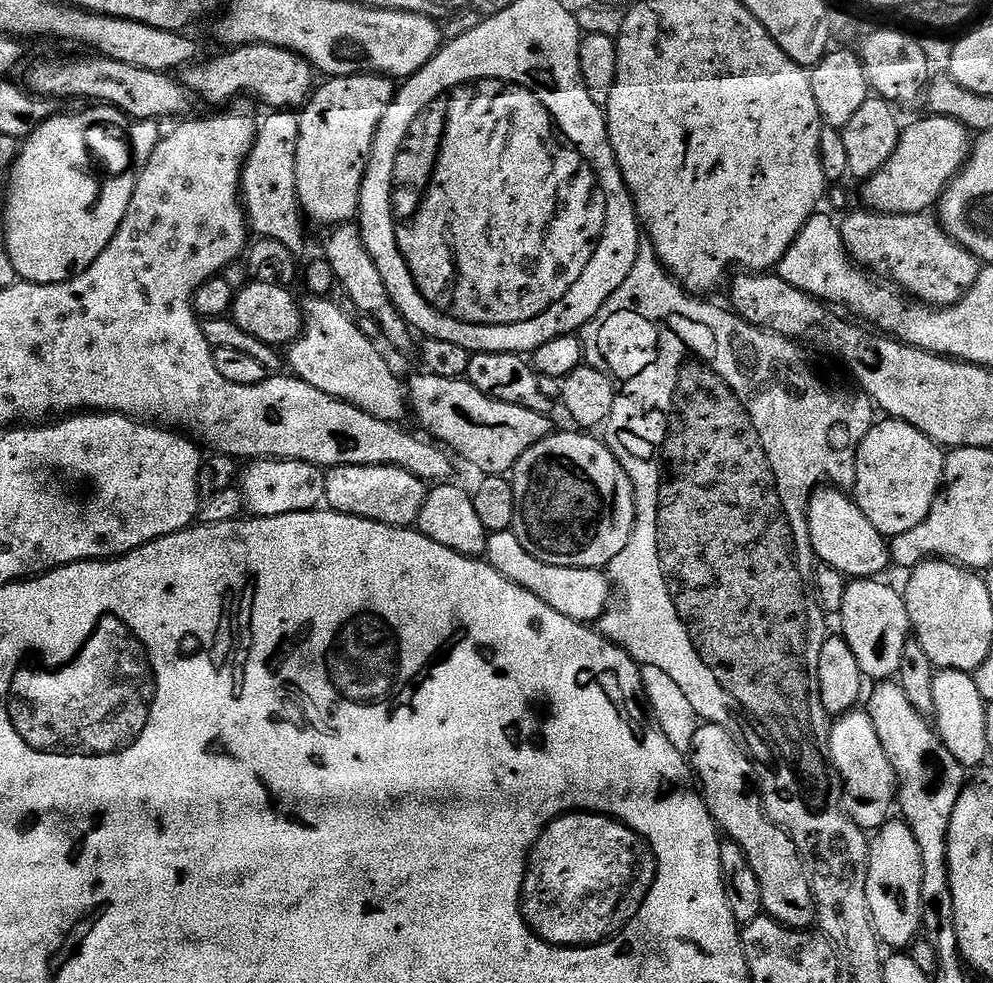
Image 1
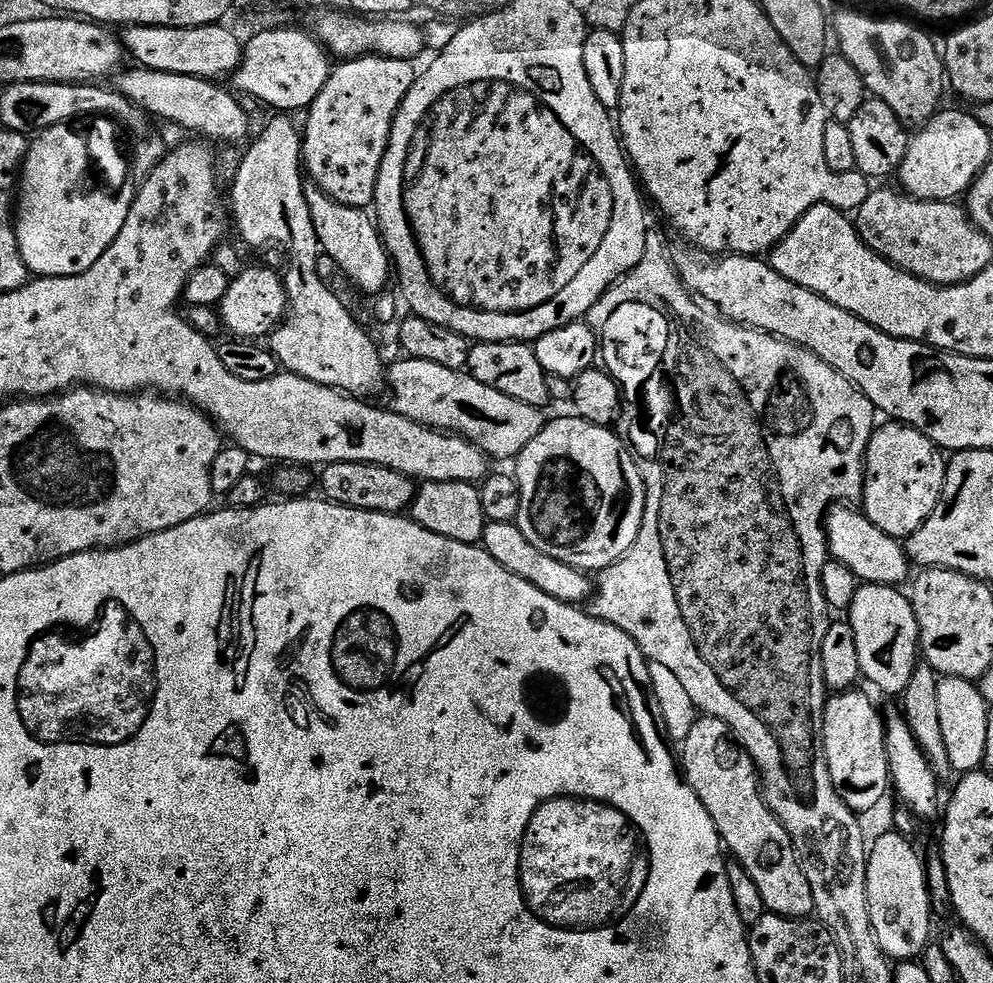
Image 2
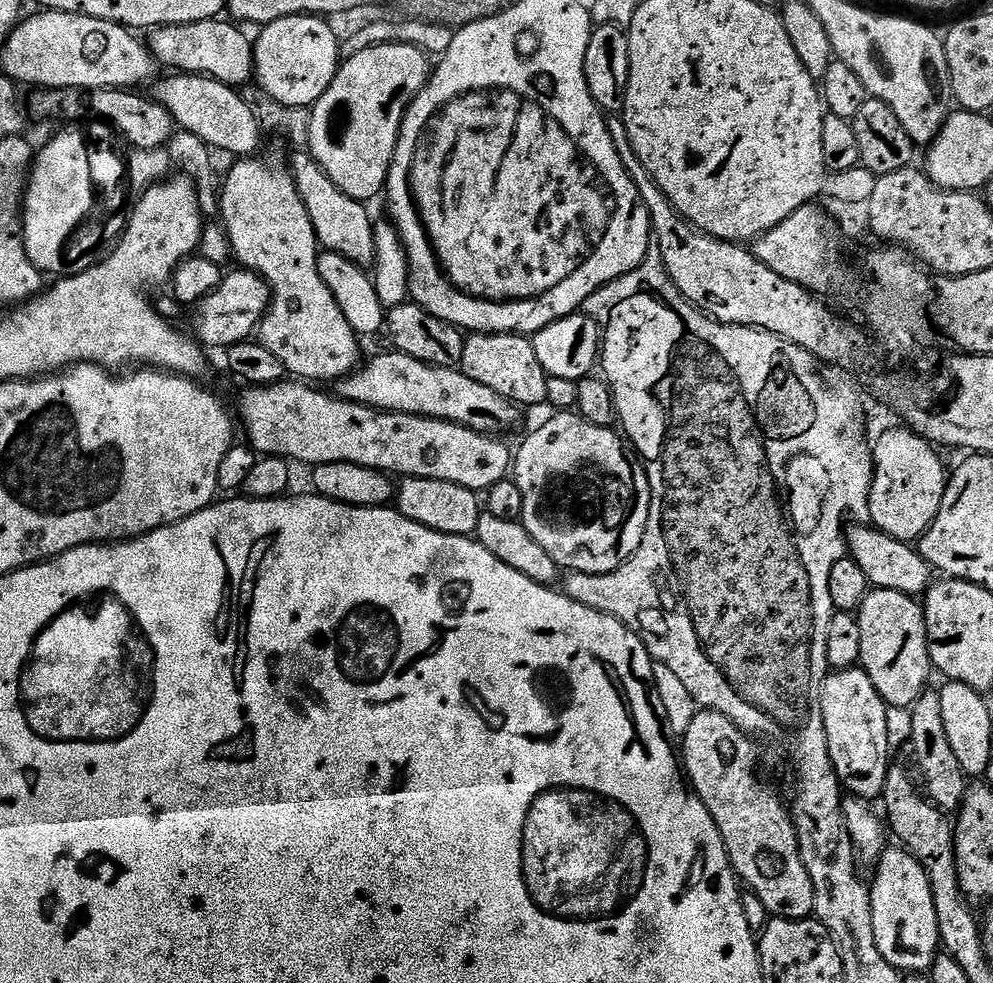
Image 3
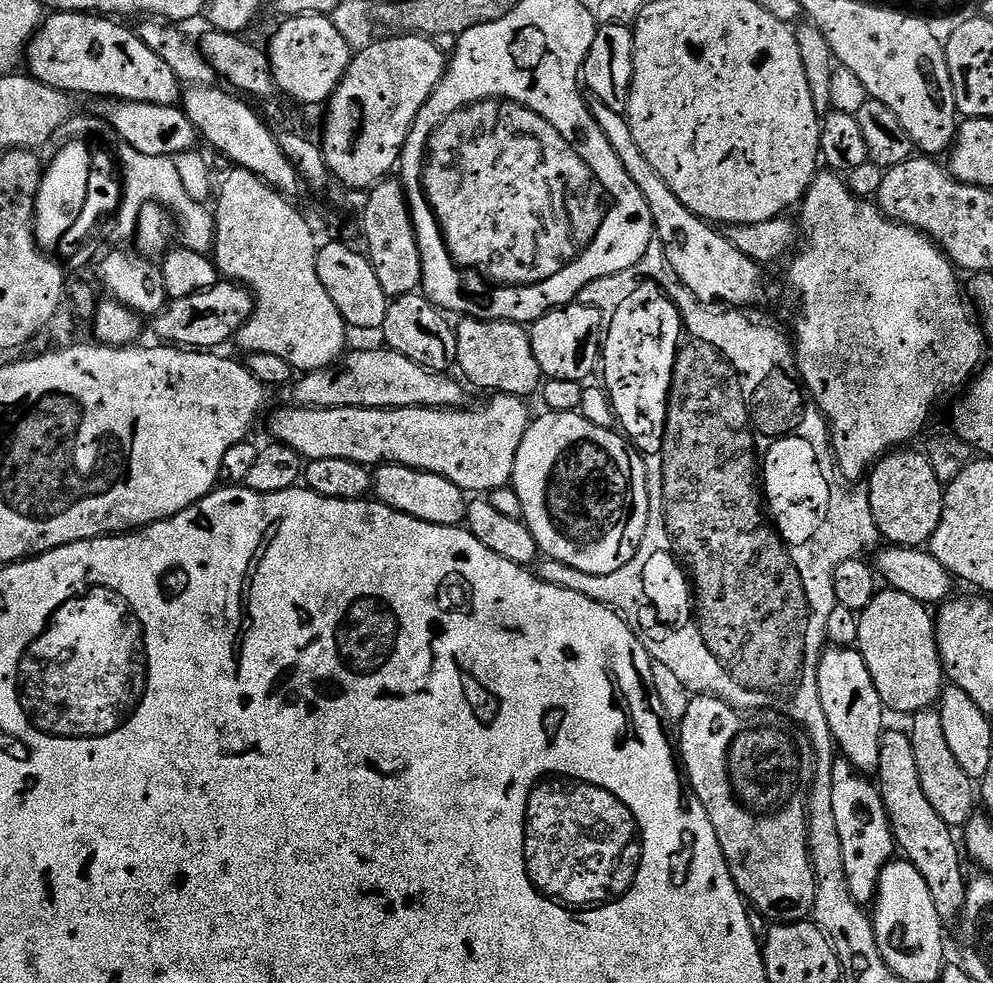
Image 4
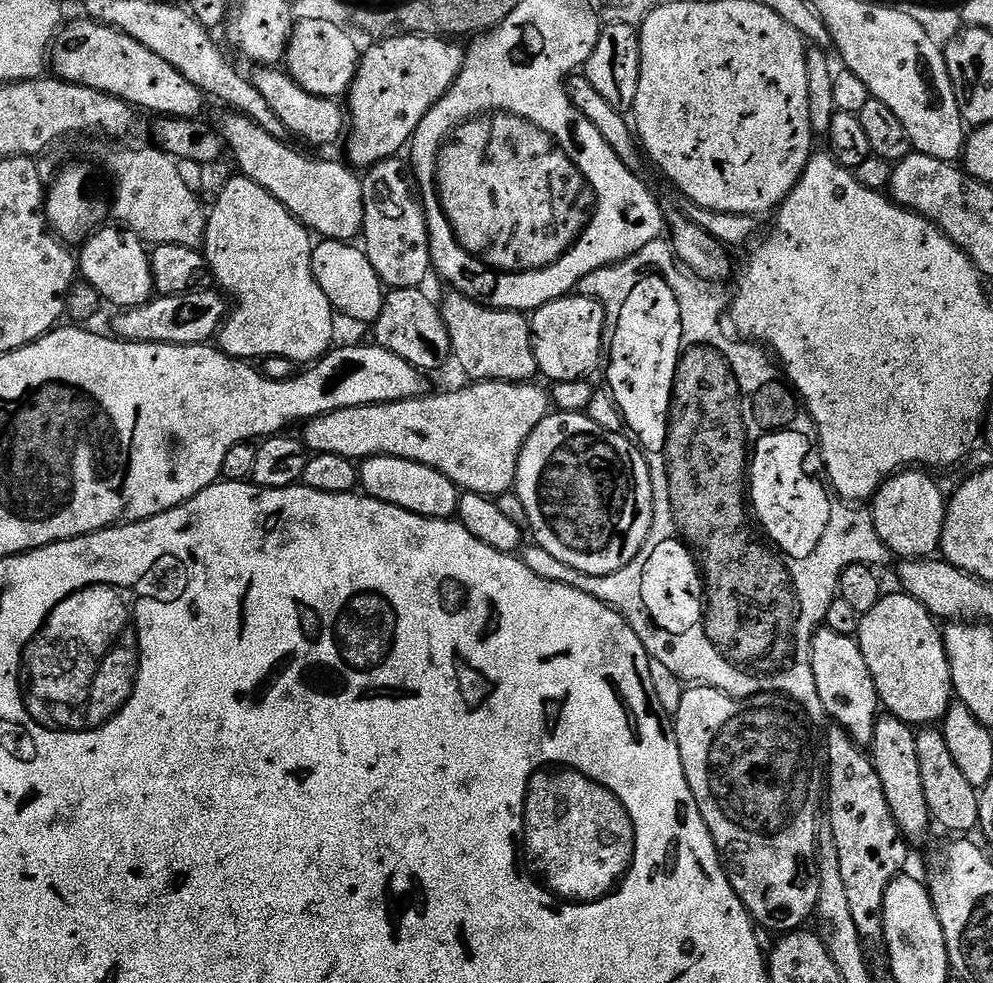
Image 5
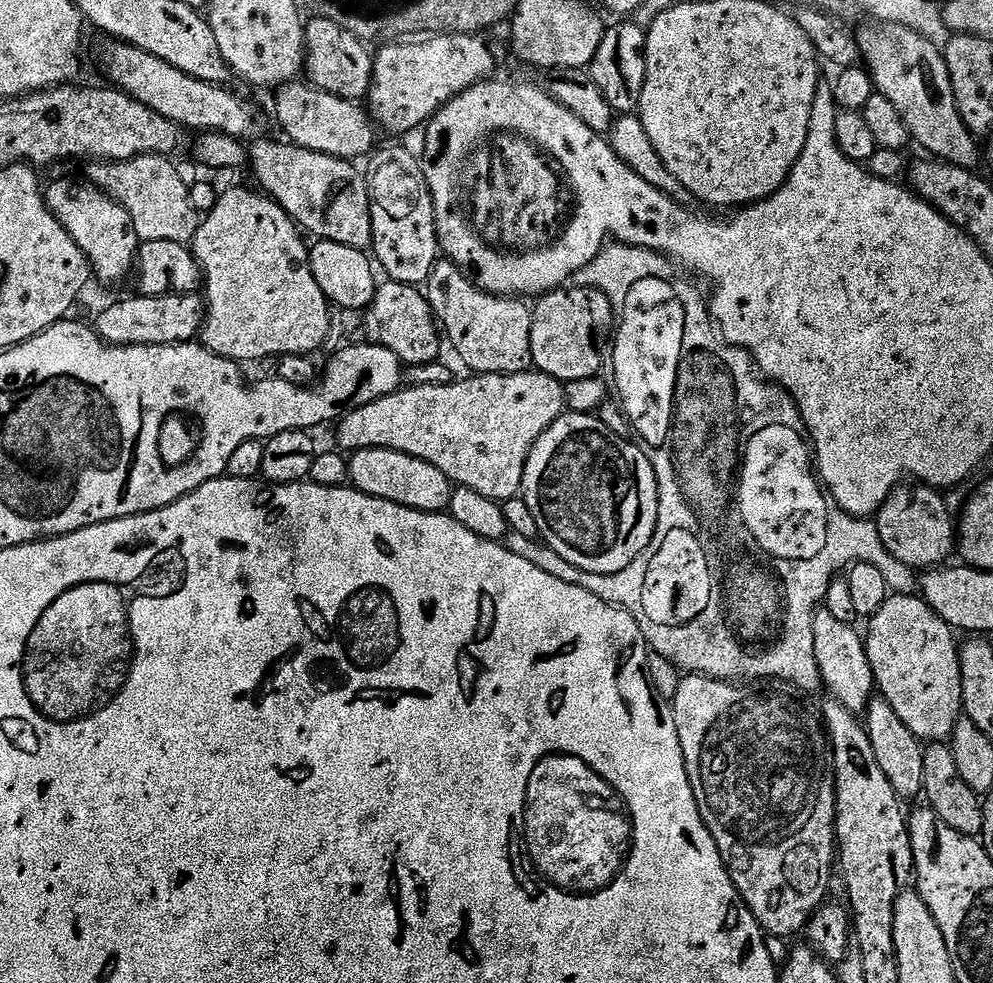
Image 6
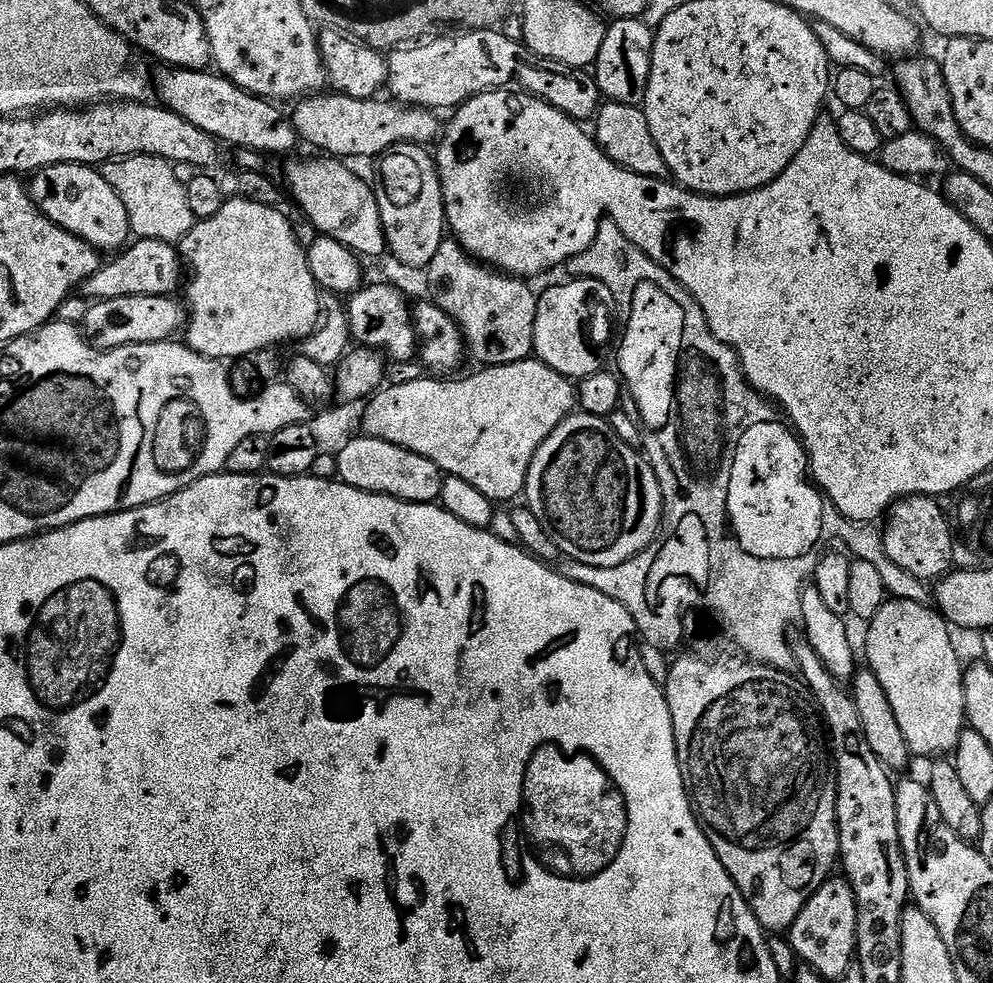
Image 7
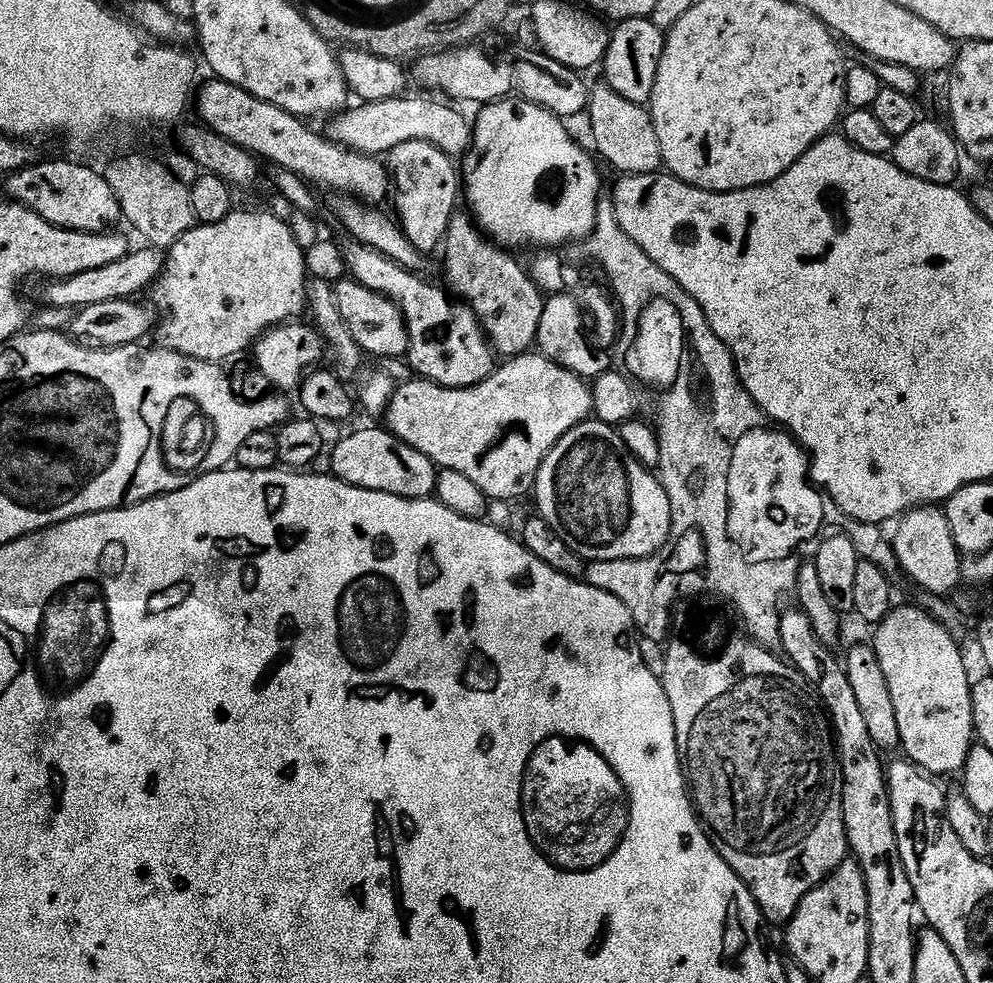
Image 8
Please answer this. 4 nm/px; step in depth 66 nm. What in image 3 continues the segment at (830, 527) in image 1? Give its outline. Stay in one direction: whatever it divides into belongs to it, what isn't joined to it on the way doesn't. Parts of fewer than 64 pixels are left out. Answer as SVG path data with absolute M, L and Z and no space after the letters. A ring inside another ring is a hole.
M852 526L846 532L846 548L851 559L862 566L869 585L873 589L885 588L901 592L913 598L923 597L934 580L933 569L920 556L911 543L890 538L875 526Z

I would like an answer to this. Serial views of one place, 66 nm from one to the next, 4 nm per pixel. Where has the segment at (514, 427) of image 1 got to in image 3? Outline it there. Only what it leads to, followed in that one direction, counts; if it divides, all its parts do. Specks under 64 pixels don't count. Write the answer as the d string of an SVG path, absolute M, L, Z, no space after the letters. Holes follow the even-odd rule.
M395 350L387 351L374 357L369 364L361 363L347 376L335 381L335 395L352 404L364 404L382 412L448 420L451 424L461 424L485 434L504 434L500 432L515 426L521 409L502 398L502 394L494 394L494 390L474 382L474 378L466 378L459 367L439 368Z

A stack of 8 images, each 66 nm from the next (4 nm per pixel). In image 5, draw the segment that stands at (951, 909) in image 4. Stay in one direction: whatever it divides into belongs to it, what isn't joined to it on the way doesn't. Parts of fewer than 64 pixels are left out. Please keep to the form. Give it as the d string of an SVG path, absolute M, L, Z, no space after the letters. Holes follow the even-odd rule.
M891 714L881 715L874 726L870 755L900 835L912 842L926 839L928 827L933 827L934 821L930 806L926 806L926 793L922 791L922 769L918 766L918 742L913 725Z

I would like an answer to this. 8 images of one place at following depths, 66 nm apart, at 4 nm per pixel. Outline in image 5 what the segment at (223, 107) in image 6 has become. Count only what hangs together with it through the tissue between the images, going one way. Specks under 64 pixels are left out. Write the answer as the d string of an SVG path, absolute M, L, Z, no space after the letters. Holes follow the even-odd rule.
M79 18L73 24L65 23L60 29L54 47L50 52L50 68L59 79L69 80L72 84L81 84L111 96L125 100L137 110L145 108L148 112L157 112L157 117L201 115L206 97L194 86L186 82L170 62L165 62L146 50L142 42L134 42L130 34L122 34L117 28L98 24L94 20Z

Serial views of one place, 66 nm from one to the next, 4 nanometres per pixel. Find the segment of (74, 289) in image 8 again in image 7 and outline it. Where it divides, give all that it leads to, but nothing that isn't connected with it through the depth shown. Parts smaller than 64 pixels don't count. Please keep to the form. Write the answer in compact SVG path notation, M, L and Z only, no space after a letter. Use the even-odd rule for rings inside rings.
M154 238L133 239L127 248L100 268L84 285L82 292L93 301L109 300L119 296L170 296L175 297L180 288L180 279L185 279L186 268L182 263L182 252L176 244L167 244Z

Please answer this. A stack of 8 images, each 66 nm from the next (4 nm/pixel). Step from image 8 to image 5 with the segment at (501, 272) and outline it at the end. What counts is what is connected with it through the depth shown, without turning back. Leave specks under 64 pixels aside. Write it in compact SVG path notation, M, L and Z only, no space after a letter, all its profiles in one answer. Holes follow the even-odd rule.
M449 291L447 295L444 301L439 301L438 307L450 334L454 364L469 376L469 381L501 380L522 384L537 375L536 355L532 349L532 325L525 313L490 308L461 292Z

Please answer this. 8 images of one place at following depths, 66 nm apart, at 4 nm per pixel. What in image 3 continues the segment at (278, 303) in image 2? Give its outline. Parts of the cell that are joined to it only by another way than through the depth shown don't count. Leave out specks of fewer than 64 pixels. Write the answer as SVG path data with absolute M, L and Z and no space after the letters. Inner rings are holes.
M237 267L235 271L229 271L224 281L206 299L198 301L191 309L191 331L205 349L226 350L238 342L253 339L254 333L264 320L264 315L268 313L268 307L272 305L272 292L258 273L241 267Z

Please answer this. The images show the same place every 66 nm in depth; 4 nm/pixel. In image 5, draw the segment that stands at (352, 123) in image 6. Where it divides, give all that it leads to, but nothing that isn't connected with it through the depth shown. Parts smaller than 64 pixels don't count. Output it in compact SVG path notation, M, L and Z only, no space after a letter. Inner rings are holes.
M256 66L251 69L250 79L252 85L258 90L258 94L266 97L266 102L270 102L270 110L278 114L282 126L293 137L305 140L308 144L332 144L336 139L343 137L346 132L346 112L340 108L335 99L330 96L319 96L310 94L294 82L294 78L288 75L287 71L280 66Z

